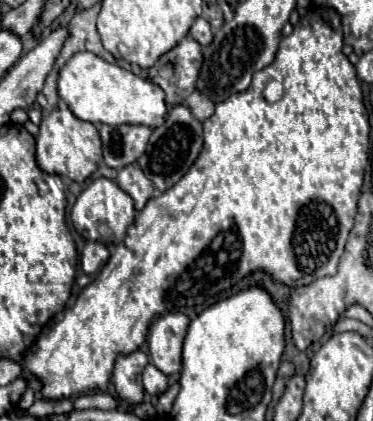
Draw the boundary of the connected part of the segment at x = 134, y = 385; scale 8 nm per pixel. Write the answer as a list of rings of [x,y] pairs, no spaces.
[[[141,350],[117,358],[115,370],[113,370],[113,386],[115,386],[119,400],[123,400],[127,404],[143,402],[145,390],[143,390],[141,374],[147,364],[149,364],[149,360]]]

